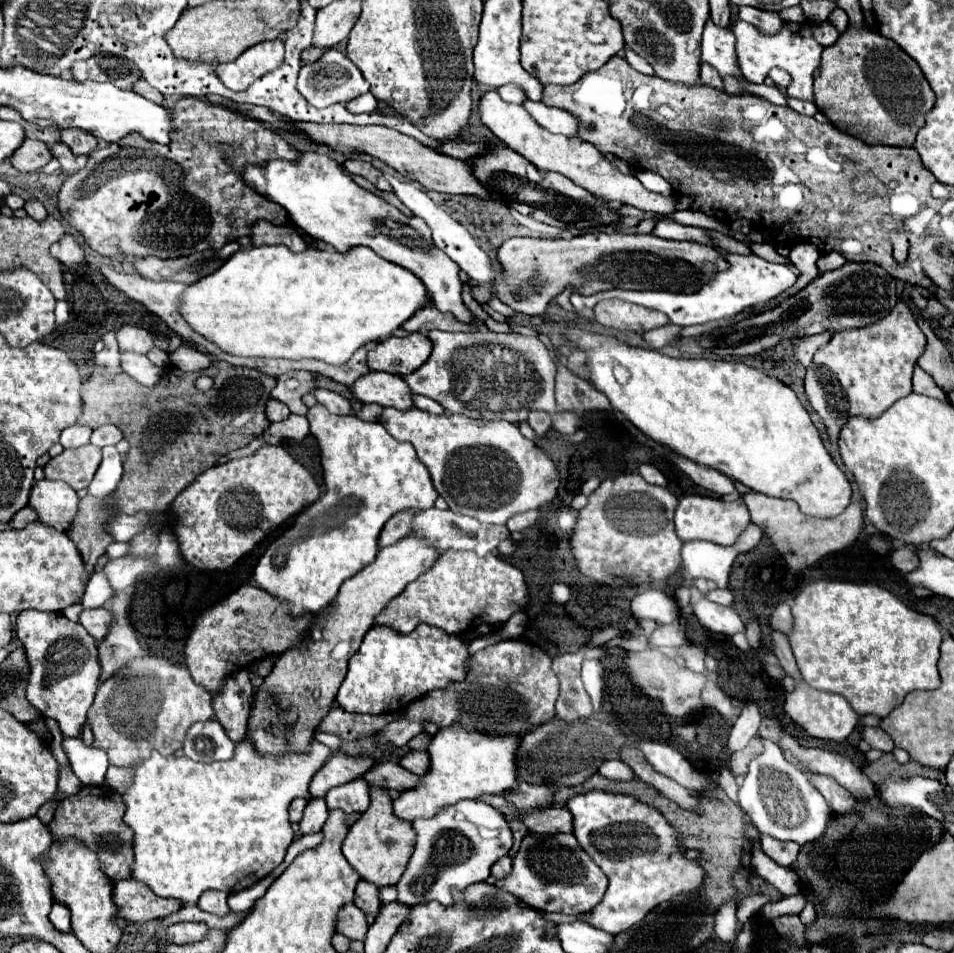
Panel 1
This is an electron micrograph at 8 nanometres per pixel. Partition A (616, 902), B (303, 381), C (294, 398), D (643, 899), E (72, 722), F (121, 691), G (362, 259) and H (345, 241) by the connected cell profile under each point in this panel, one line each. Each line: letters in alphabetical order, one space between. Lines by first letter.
A D
B C
E
F
G
H

